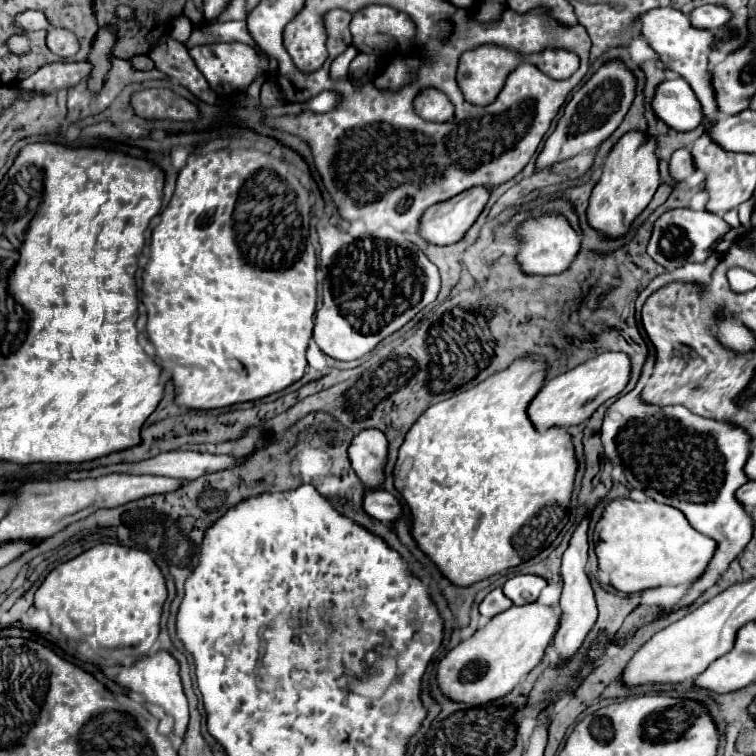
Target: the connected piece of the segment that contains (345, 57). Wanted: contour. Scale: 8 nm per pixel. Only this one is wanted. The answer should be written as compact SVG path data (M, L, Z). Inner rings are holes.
M349 45L333 63L331 63L331 75L333 75L333 79L343 79L347 73L349 73L349 63L353 61L353 57L357 55L359 51L353 47L353 45Z

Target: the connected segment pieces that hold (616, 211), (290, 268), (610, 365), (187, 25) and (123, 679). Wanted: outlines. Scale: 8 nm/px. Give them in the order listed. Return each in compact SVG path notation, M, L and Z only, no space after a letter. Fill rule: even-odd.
M627 131L611 149L611 153L605 159L603 165L603 175L599 183L595 185L591 199L589 199L589 209L587 209L587 219L589 225L609 237L621 237L627 233L629 225L633 219L649 205L653 199L653 193L657 191L661 183L659 175L659 157L657 157L657 141L647 139L645 133L641 131Z
M231 149L231 151L215 151L207 155L191 155L187 165L177 177L175 193L169 205L161 213L159 225L153 229L151 237L151 253L149 263L143 269L143 285L141 285L141 301L147 309L147 337L155 347L155 355L163 371L167 371L173 379L175 389L175 405L185 409L221 409L235 403L257 401L261 397L283 391L303 377L307 367L305 351L313 331L313 313L317 305L317 263L315 251L309 241L309 211L311 201L307 189L299 183L299 179L289 171L287 163L279 157L269 157L255 149Z
M621 351L601 353L601 355L585 361L583 365L579 365L559 377L549 379L529 405L529 409L527 409L529 419L533 421L533 425L537 429L549 429L551 425L559 425L559 427L579 425L579 423L587 421L601 403L619 395L625 389L625 385L629 383L629 379L631 379L631 359L627 353L621 353Z
M179 13L177 17L171 19L171 35L173 35L173 39L185 43L189 39L191 31L193 31L193 25L191 25L189 17L185 17L183 13Z
M159 651L151 657L143 657L141 661L137 661L133 667L109 667L103 671L107 679L119 683L121 687L125 687L129 693L137 693L141 695L147 703L151 705L159 705L167 715L171 715L175 719L173 725L173 733L175 737L185 737L187 733L187 723L189 723L189 707L187 707L187 697L183 693L181 687L181 679L179 679L179 665L177 661L167 653L167 651Z

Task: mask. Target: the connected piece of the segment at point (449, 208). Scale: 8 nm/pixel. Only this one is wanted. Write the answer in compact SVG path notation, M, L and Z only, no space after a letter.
M473 187L455 195L453 199L429 207L419 221L421 239L431 245L457 243L483 211L487 197L489 189Z

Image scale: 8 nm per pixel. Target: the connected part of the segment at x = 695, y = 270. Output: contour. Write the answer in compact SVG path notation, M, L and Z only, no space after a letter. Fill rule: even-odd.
M716 252L713 255L703 261L703 263L687 263L671 273L663 273L663 275L657 275L637 297L637 313L641 313L641 307L645 305L645 301L649 299L649 295L653 295L655 291L659 291L661 287L665 287L667 283L693 283L693 285L703 285L703 283L709 283L711 279L711 273L713 269L717 267L717 263L721 260L721 256Z

